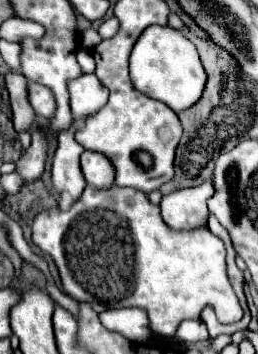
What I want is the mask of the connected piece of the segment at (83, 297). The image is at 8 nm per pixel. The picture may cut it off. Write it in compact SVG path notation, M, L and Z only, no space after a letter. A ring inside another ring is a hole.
M87 185L69 211L51 207L35 217L33 243L55 261L67 295L85 303L95 303L95 299L101 303L101 299L105 299L109 307L139 307L147 311L151 331L157 335L173 337L181 321L199 319L205 307L213 307L221 323L235 323L241 319L241 305L227 277L227 251L223 241L207 227L195 231L171 229L161 219L159 207L149 203L147 195L137 189L117 185L111 189L95 189ZM111 287L117 289L119 295L113 295Z

